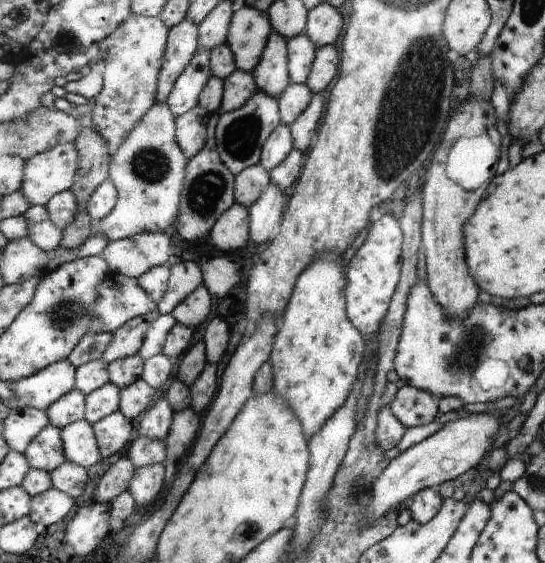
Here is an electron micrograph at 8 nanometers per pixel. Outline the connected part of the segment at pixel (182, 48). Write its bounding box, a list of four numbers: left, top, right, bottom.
[155,18,198,104]

